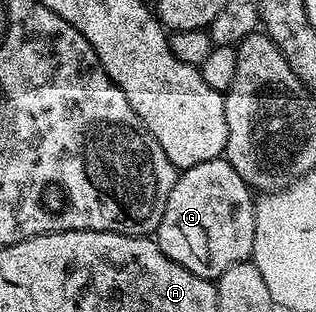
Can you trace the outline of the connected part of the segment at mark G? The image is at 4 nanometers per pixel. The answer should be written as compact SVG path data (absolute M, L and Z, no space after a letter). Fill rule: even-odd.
M226 158L186 168L176 178L157 232L159 247L177 265L197 277L218 280L225 269L251 259L255 236L255 199Z

